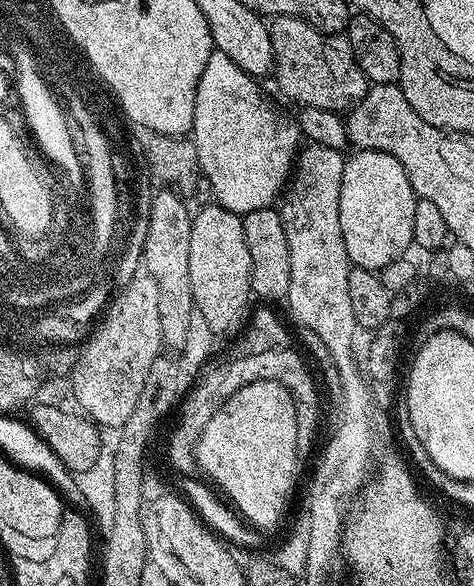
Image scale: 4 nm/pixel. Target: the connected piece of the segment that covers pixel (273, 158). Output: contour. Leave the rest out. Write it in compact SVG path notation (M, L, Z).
M214 50L197 84L193 107L190 137L196 147L198 168L210 181L215 202L241 217L248 211L271 208L275 204L289 180L302 141L297 122L272 103L259 85L255 78L236 66L228 55Z

